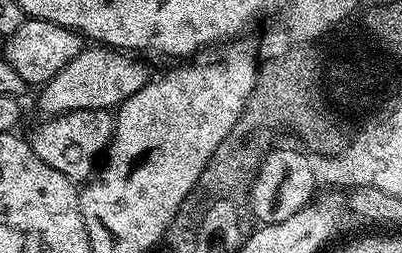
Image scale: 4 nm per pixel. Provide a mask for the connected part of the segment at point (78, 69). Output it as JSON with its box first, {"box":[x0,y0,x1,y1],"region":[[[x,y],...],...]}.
{"box":[37,45,151,117],"region":[[[104,45],[86,46],[51,81],[40,88],[41,96],[37,99],[37,107],[45,117],[62,115],[68,111],[79,109],[103,109],[108,111],[121,106],[131,93],[143,89],[151,78],[151,72],[140,63],[140,58],[124,51]]]}

